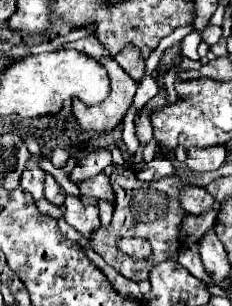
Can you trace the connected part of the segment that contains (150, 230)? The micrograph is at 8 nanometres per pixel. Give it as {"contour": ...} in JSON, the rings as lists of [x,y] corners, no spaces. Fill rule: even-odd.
{"contour":[[[128,168],[128,184],[116,182],[112,186],[114,194],[116,194],[116,208],[114,208],[112,222],[108,228],[94,230],[94,234],[90,236],[90,242],[92,242],[92,250],[96,254],[100,254],[108,266],[118,270],[124,278],[140,282],[140,280],[148,278],[148,272],[154,264],[158,264],[162,260],[178,258],[178,228],[180,228],[182,218],[186,216],[186,212],[182,210],[182,206],[178,202],[178,194],[186,186],[176,176],[160,178],[156,182],[140,182],[134,176],[136,176],[136,172],[132,168]],[[124,236],[138,236],[138,238],[148,240],[152,244],[152,256],[146,260],[134,262],[132,258],[122,254],[116,248],[116,240],[124,238]]]}

